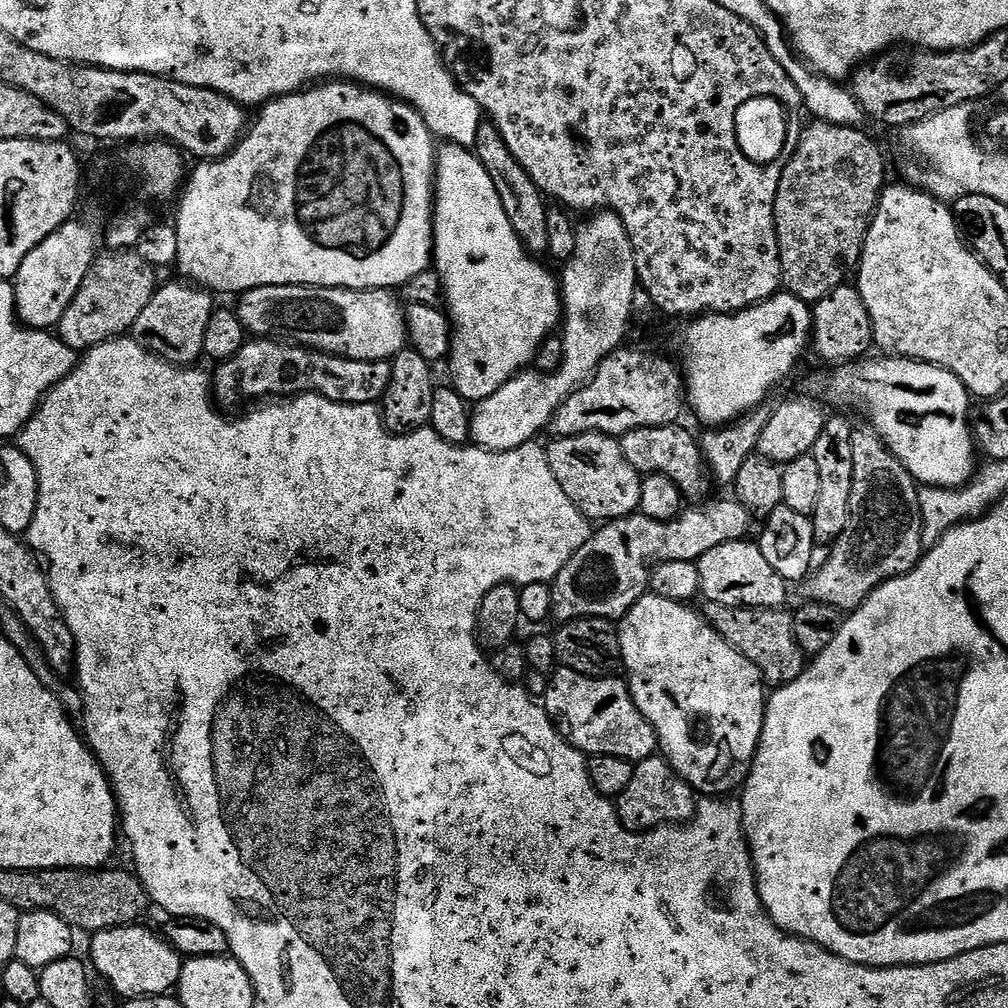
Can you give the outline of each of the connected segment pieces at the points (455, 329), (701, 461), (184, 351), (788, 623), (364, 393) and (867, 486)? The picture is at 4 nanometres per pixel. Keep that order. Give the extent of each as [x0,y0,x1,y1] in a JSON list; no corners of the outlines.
[[434,143,562,402],[619,423,710,502],[130,282,214,366],[702,603,806,690],[211,338,392,410],[808,420,925,614]]

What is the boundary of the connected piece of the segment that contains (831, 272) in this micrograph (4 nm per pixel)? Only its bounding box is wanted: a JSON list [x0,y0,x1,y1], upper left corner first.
[775,121,886,304]

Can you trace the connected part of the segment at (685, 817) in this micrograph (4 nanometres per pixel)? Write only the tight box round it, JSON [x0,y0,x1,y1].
[615,754,698,832]

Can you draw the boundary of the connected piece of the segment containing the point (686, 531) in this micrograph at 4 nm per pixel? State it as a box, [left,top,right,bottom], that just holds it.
[550,499,754,622]

